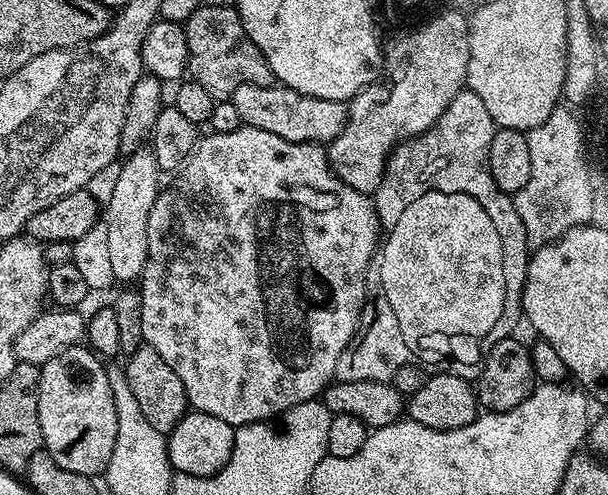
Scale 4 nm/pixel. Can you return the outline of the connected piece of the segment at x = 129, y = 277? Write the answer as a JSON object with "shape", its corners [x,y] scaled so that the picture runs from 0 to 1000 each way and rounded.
{"shape":[[[235,297],[212,311],[199,331],[197,356],[192,358],[184,402],[178,402],[171,412],[171,453],[178,467],[178,501],[189,570],[220,572],[232,562],[237,531],[243,531],[243,426],[250,426],[250,410],[257,410],[263,388],[263,372],[260,374],[263,343],[253,303],[245,297]]]}

